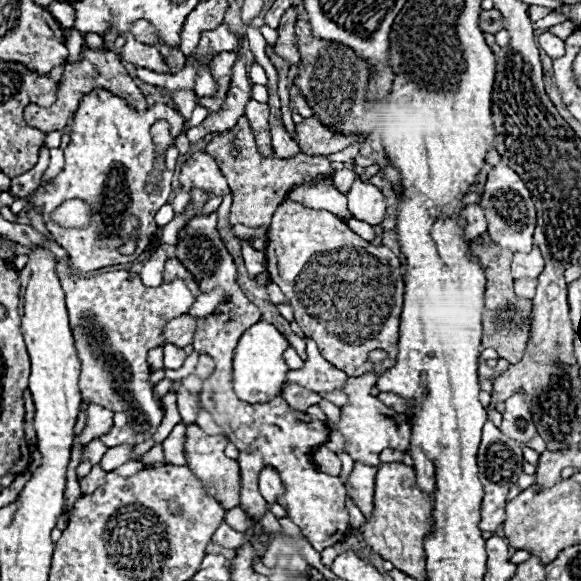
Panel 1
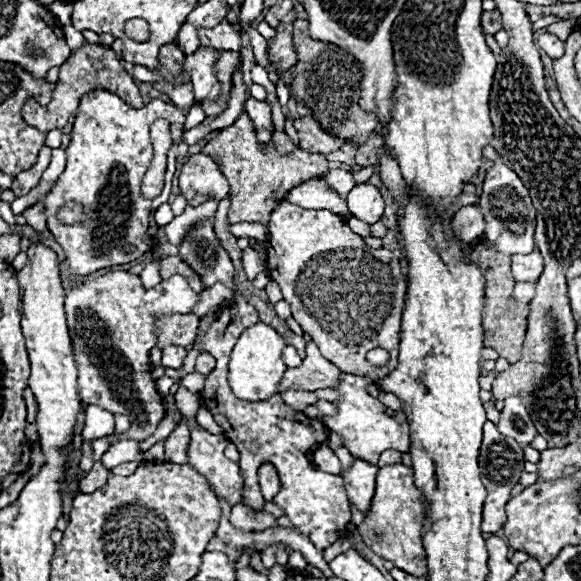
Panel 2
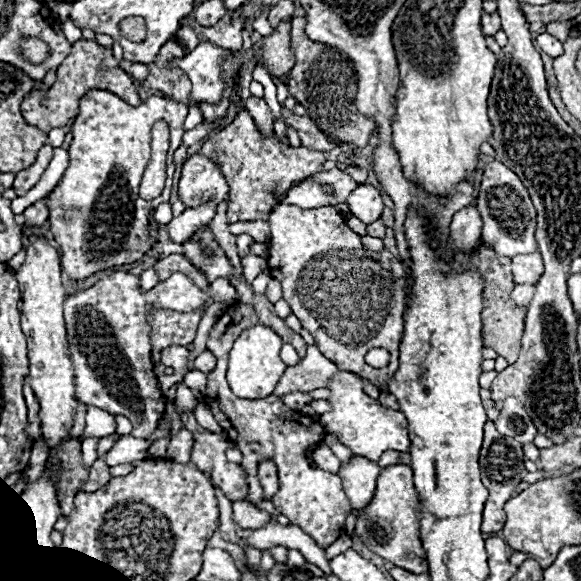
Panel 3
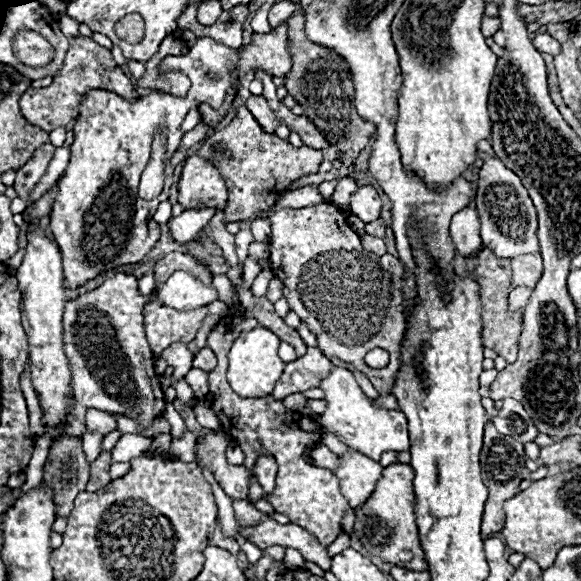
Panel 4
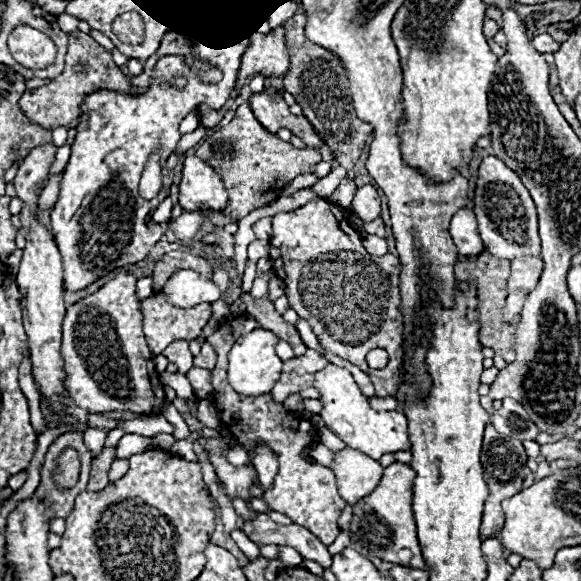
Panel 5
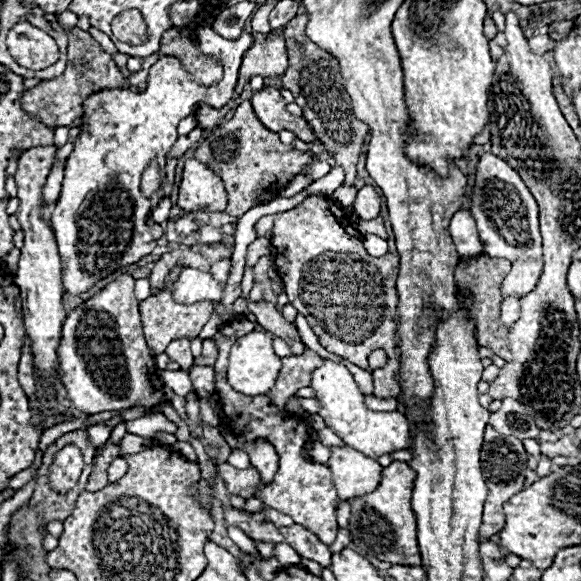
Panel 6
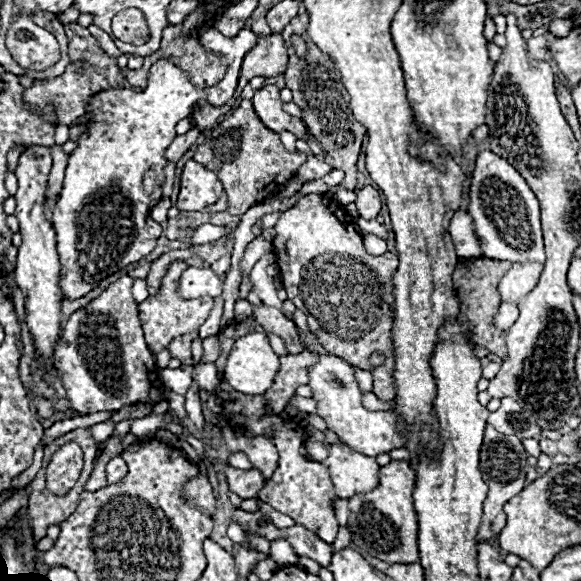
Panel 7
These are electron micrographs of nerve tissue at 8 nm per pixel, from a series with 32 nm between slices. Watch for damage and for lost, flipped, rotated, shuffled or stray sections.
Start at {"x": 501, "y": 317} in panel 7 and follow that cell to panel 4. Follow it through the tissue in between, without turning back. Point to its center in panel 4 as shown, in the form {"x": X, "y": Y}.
{"x": 520, "y": 296}

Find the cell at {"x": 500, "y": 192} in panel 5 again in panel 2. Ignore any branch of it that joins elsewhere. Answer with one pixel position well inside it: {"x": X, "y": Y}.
{"x": 510, "y": 218}

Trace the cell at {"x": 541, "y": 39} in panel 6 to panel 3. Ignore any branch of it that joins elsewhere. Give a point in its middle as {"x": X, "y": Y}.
{"x": 553, "y": 47}

